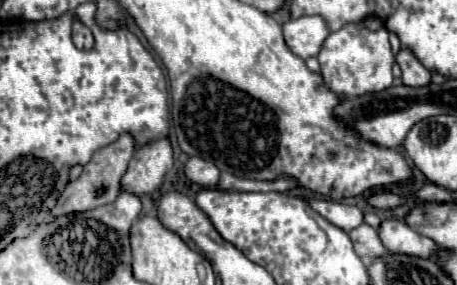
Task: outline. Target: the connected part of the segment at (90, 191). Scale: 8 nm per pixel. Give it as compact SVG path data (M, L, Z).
M121 135L113 145L97 151L93 155L93 159L83 167L83 173L79 179L75 181L69 181L65 191L61 193L57 205L51 209L51 217L59 217L59 215L71 215L71 213L83 213L83 211L91 211L99 205L107 205L111 201L117 199L119 195L119 189L121 189L121 177L127 169L127 163L133 155L133 139L131 135Z

